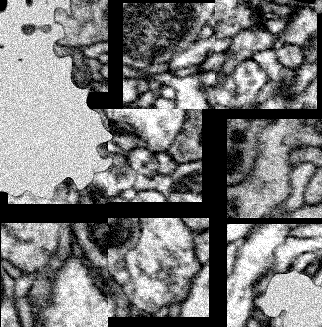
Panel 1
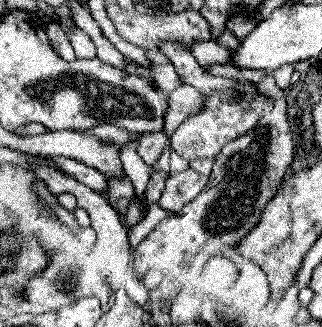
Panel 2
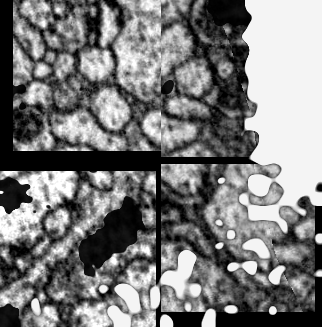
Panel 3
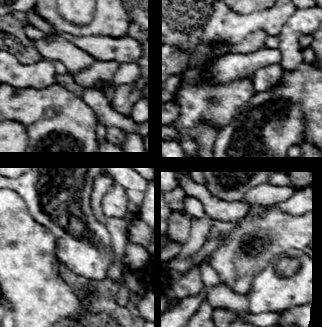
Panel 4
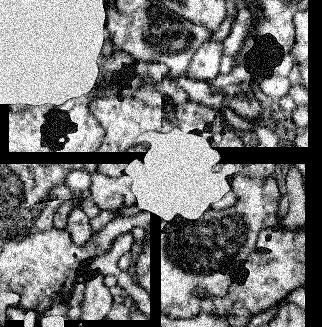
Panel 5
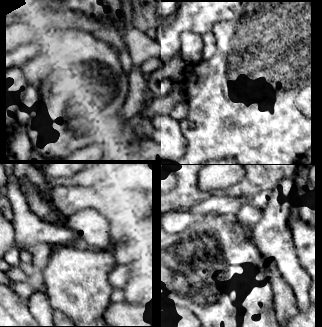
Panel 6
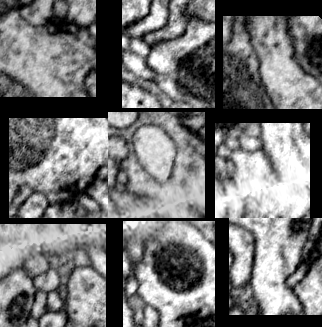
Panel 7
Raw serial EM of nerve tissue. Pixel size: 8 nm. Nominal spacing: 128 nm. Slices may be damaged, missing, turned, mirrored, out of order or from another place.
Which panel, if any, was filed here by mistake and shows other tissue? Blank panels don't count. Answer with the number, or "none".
3

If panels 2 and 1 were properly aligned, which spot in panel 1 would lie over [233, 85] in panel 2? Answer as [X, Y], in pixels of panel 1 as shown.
[183, 273]

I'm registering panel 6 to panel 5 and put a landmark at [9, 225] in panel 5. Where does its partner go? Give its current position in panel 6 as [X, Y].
[256, 24]

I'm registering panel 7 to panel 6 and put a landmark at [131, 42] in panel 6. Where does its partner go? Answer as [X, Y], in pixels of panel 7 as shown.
[96, 249]

